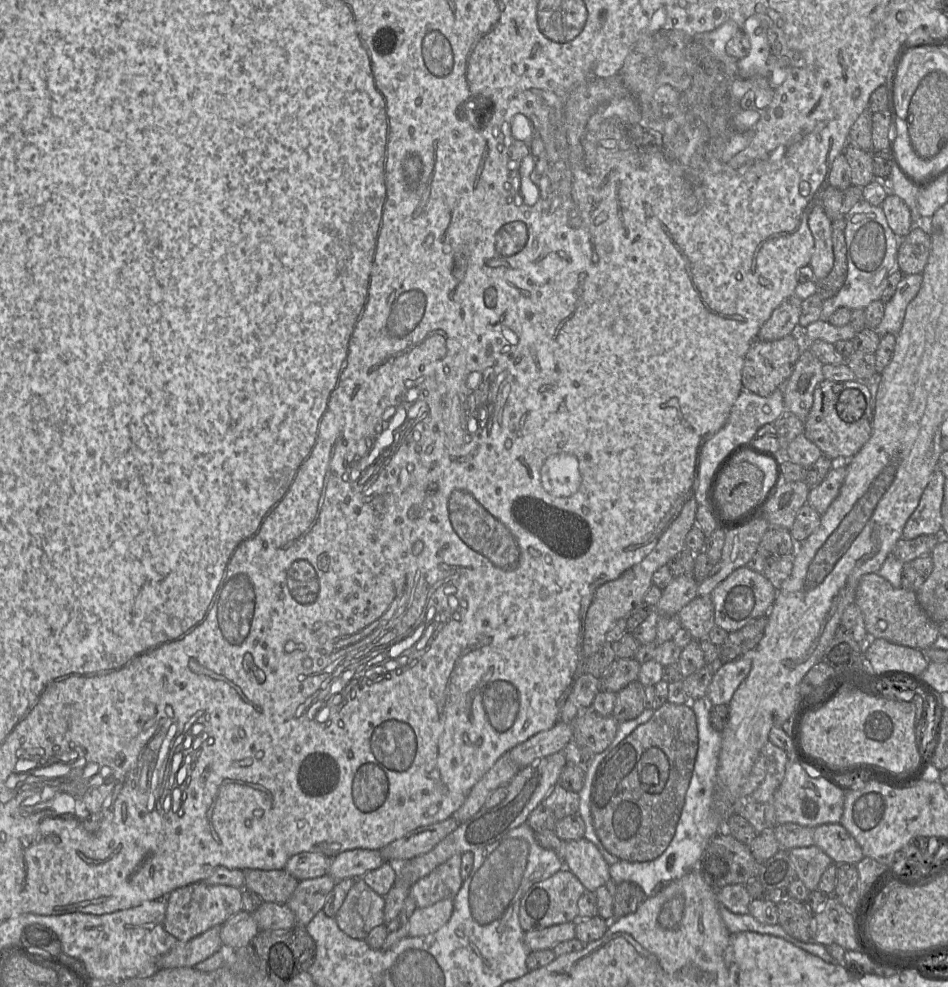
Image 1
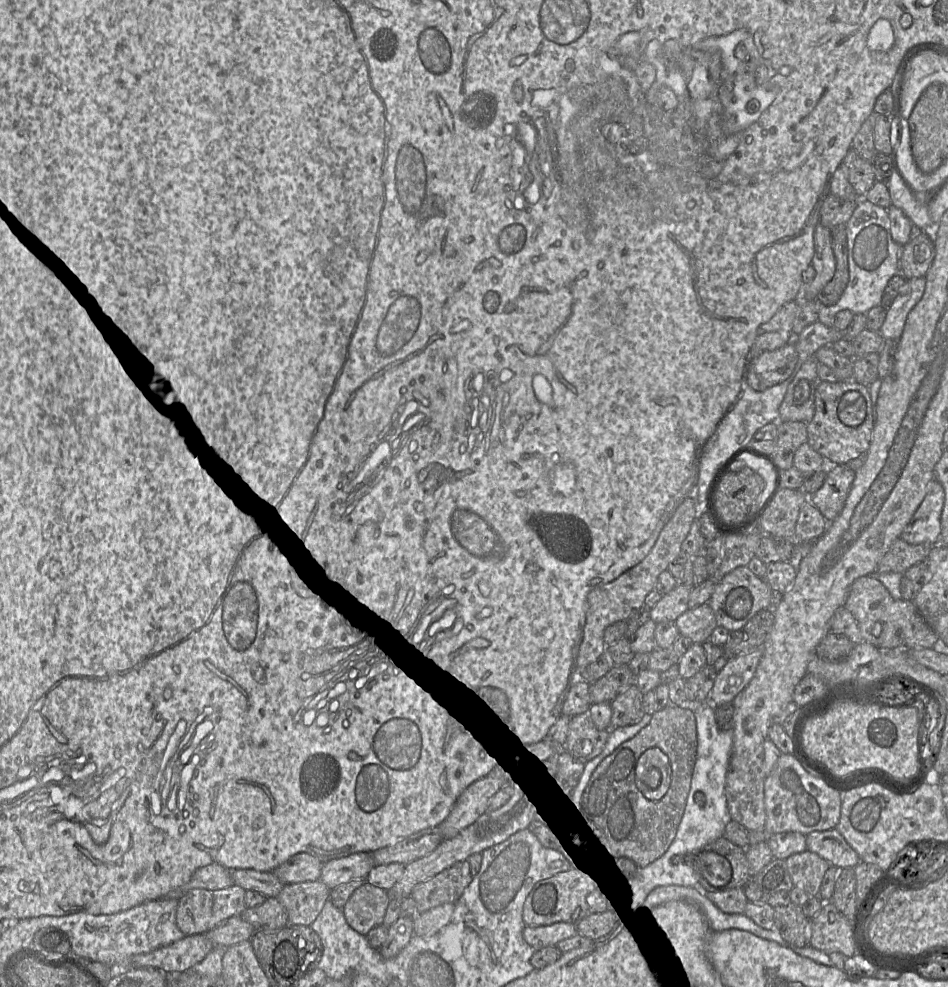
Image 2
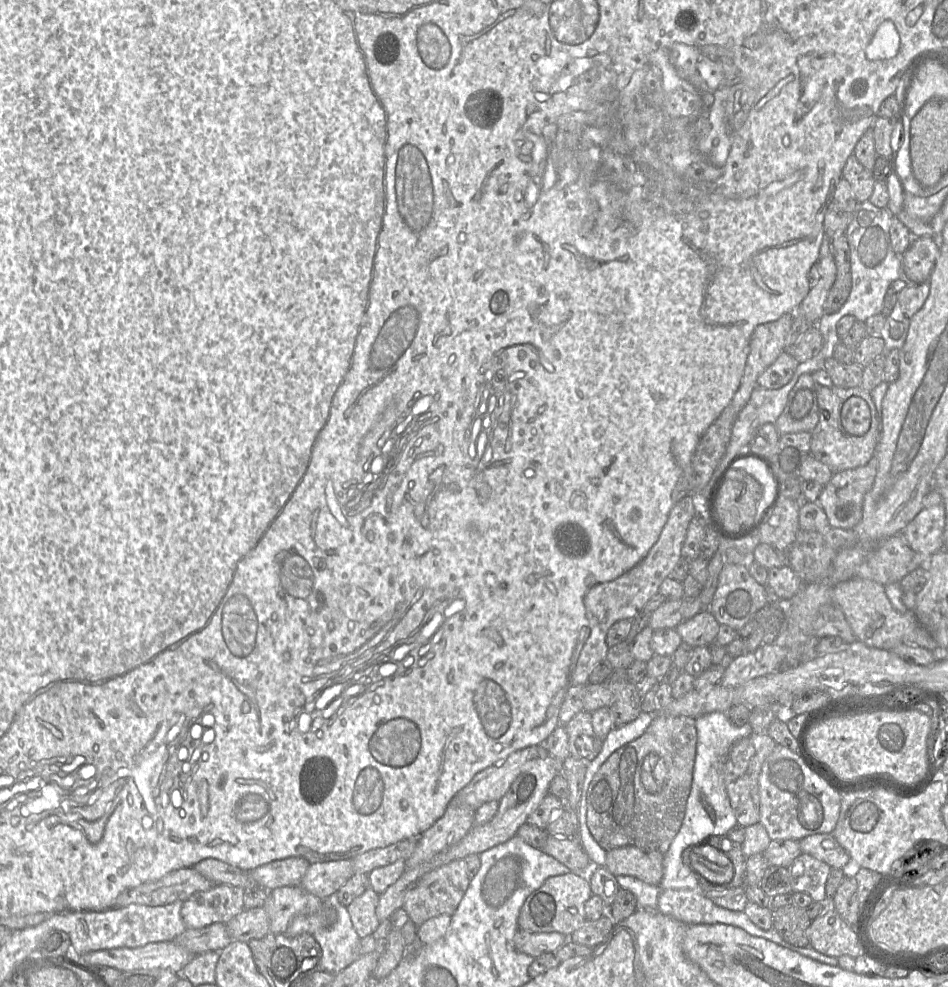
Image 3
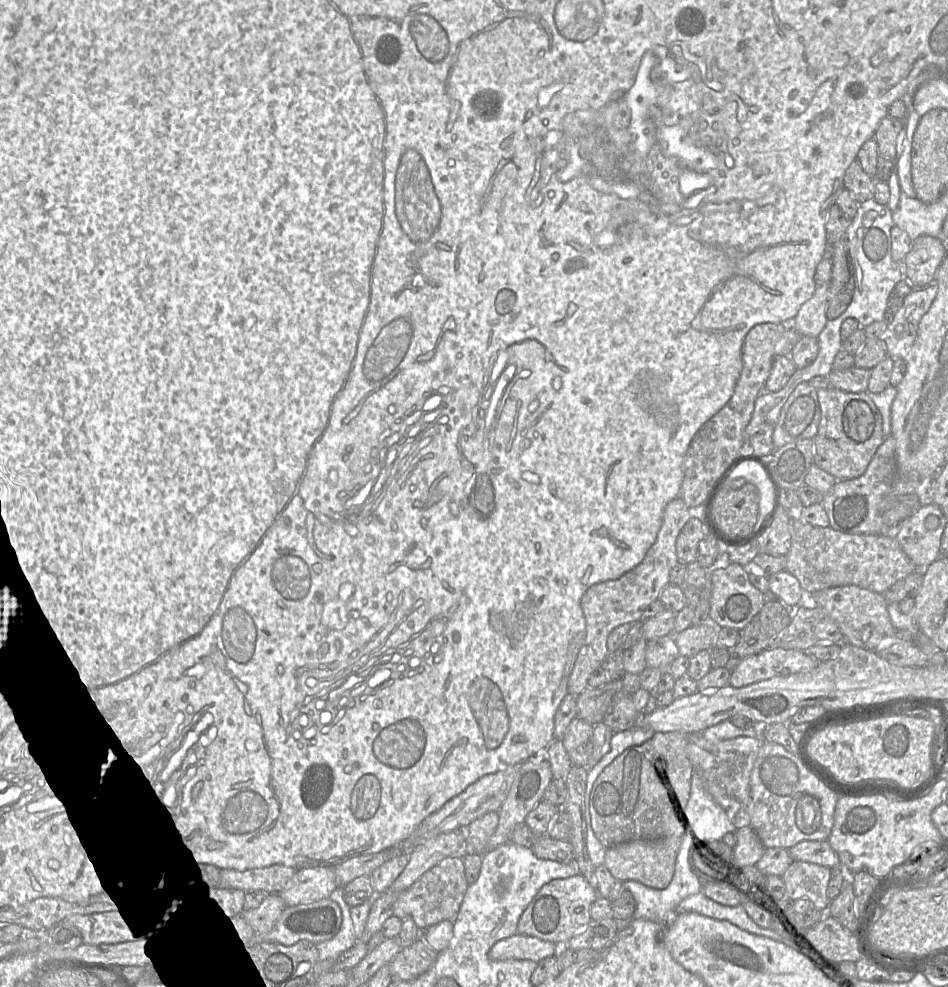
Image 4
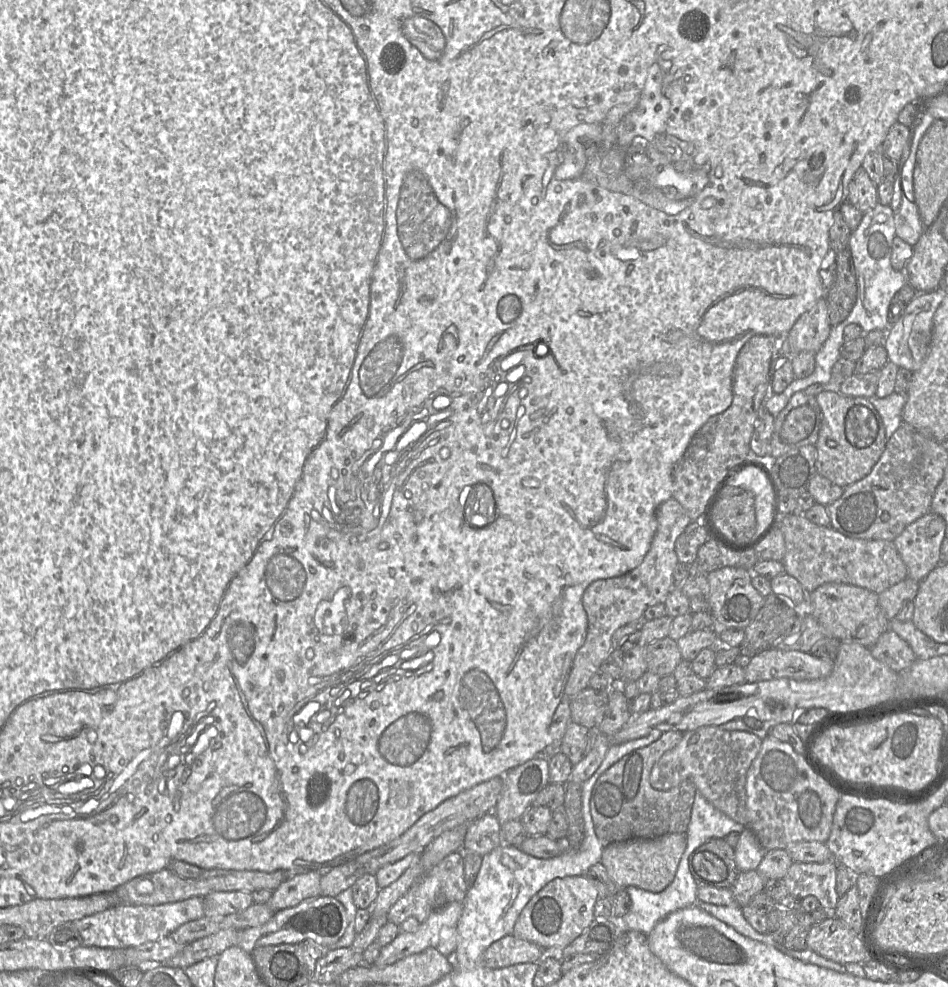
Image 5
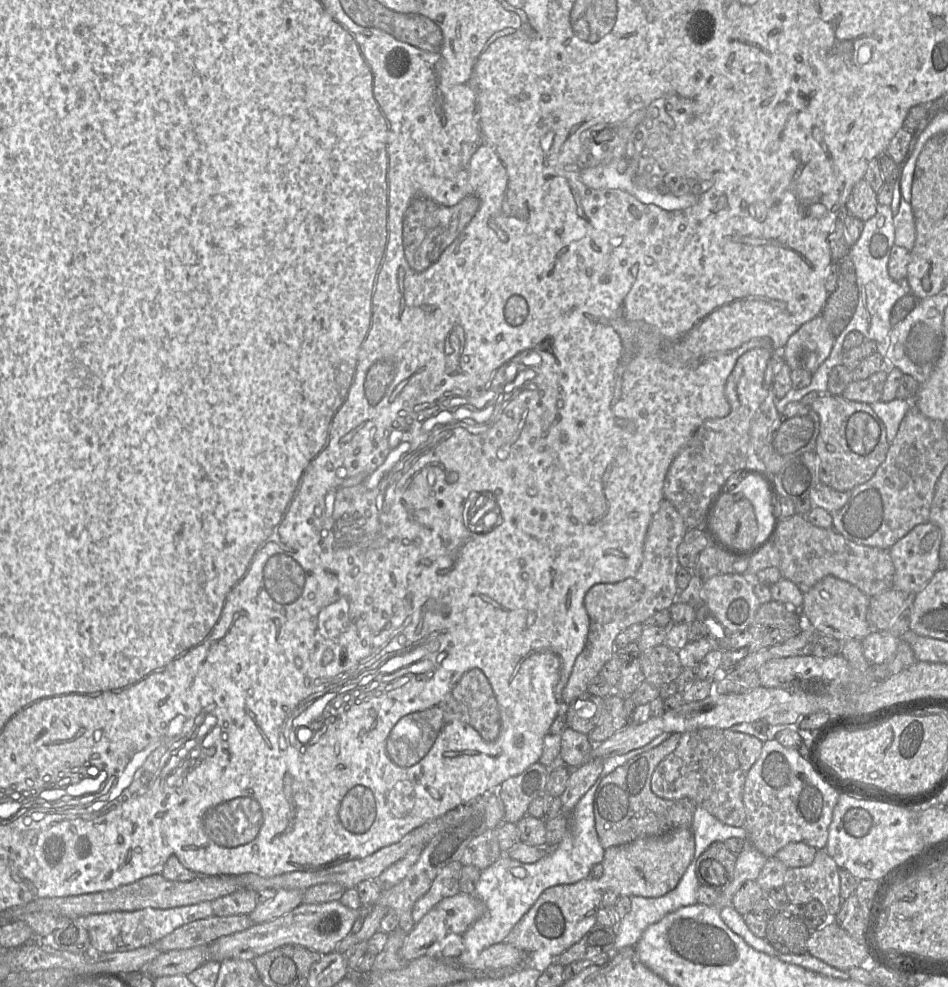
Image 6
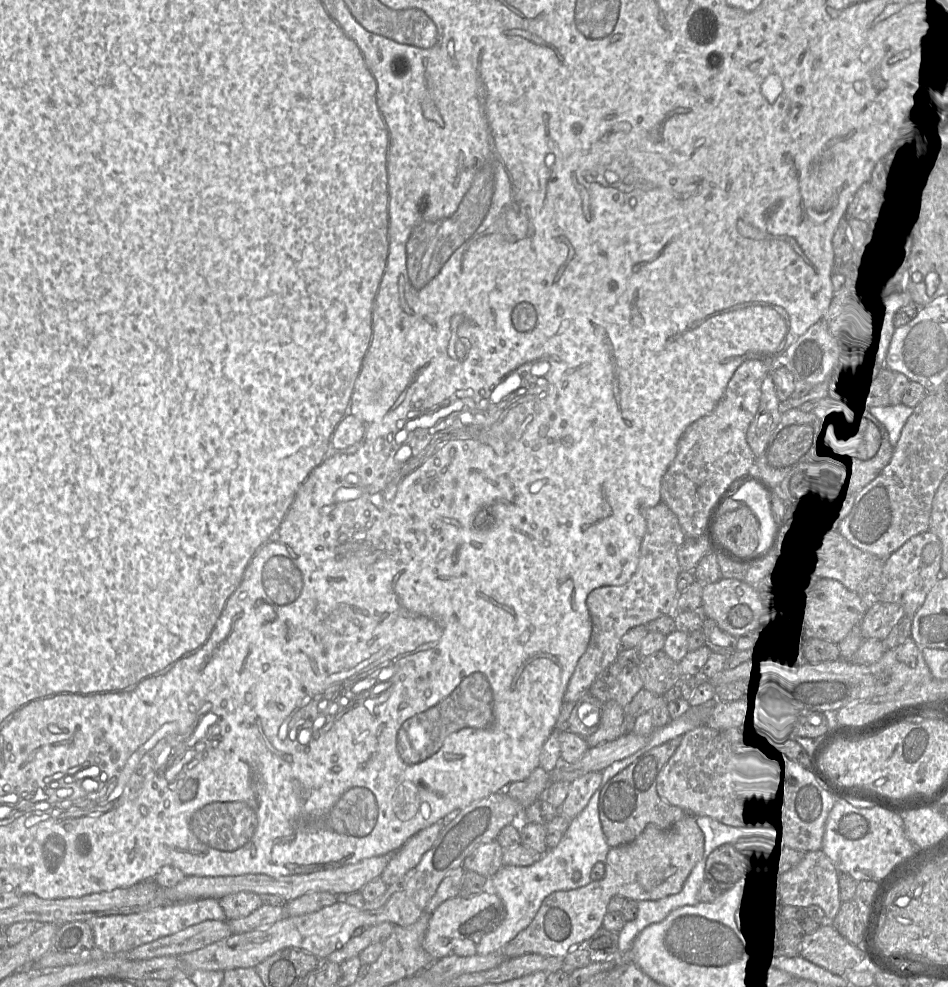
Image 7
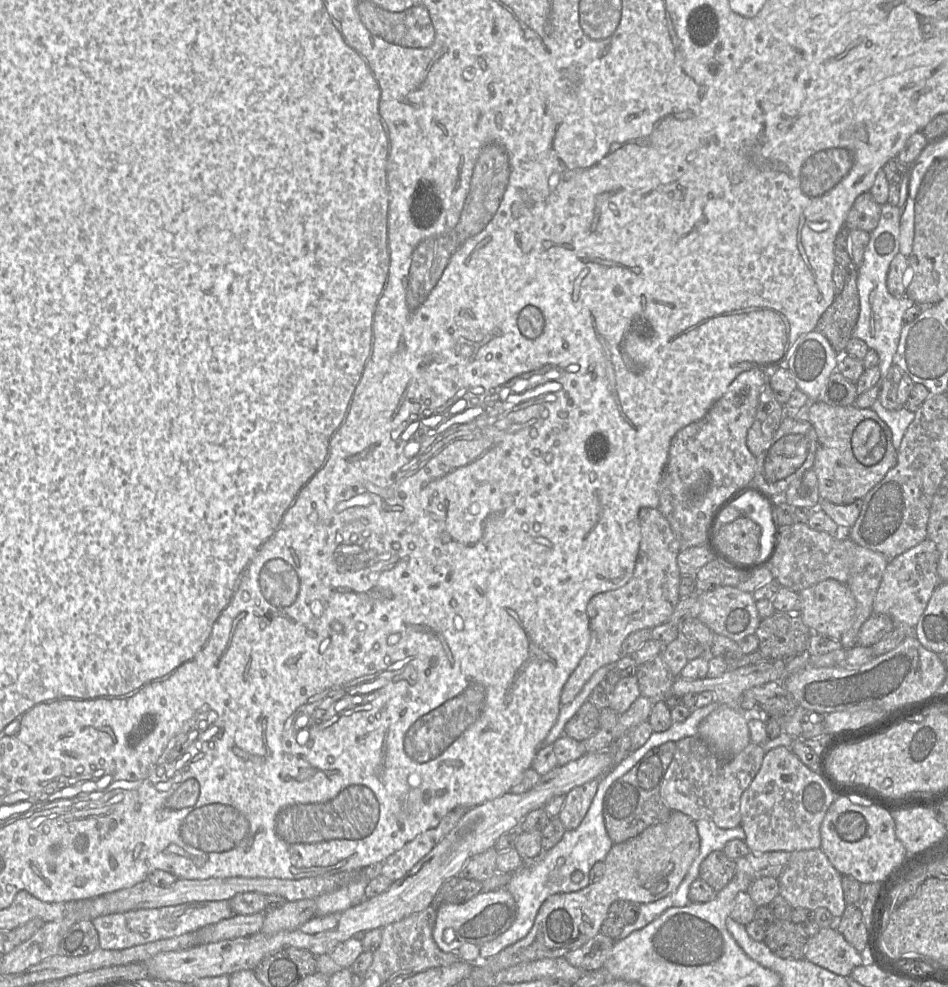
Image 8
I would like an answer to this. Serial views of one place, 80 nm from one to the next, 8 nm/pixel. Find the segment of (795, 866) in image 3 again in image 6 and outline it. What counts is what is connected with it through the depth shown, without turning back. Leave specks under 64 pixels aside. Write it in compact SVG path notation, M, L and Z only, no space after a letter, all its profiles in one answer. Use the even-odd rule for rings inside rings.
M825 849L817 851L810 865L788 868L783 887L789 902L807 904L818 900L829 918L836 916L843 901L839 867Z

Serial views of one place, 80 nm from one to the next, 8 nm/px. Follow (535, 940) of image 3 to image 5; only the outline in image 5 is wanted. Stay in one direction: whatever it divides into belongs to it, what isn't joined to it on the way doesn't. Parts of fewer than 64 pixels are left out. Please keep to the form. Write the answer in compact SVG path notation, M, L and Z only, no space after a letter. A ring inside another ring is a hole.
M511 934L492 943L486 949L483 965L493 969L505 968L521 963L539 962L544 955L545 949Z

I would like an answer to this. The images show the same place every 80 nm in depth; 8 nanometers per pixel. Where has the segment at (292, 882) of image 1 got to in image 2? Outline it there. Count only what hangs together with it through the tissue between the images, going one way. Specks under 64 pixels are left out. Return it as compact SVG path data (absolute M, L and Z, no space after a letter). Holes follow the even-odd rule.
M229 869L235 885L245 891L256 891L267 898L276 898L284 884L271 871L257 871L253 869Z

